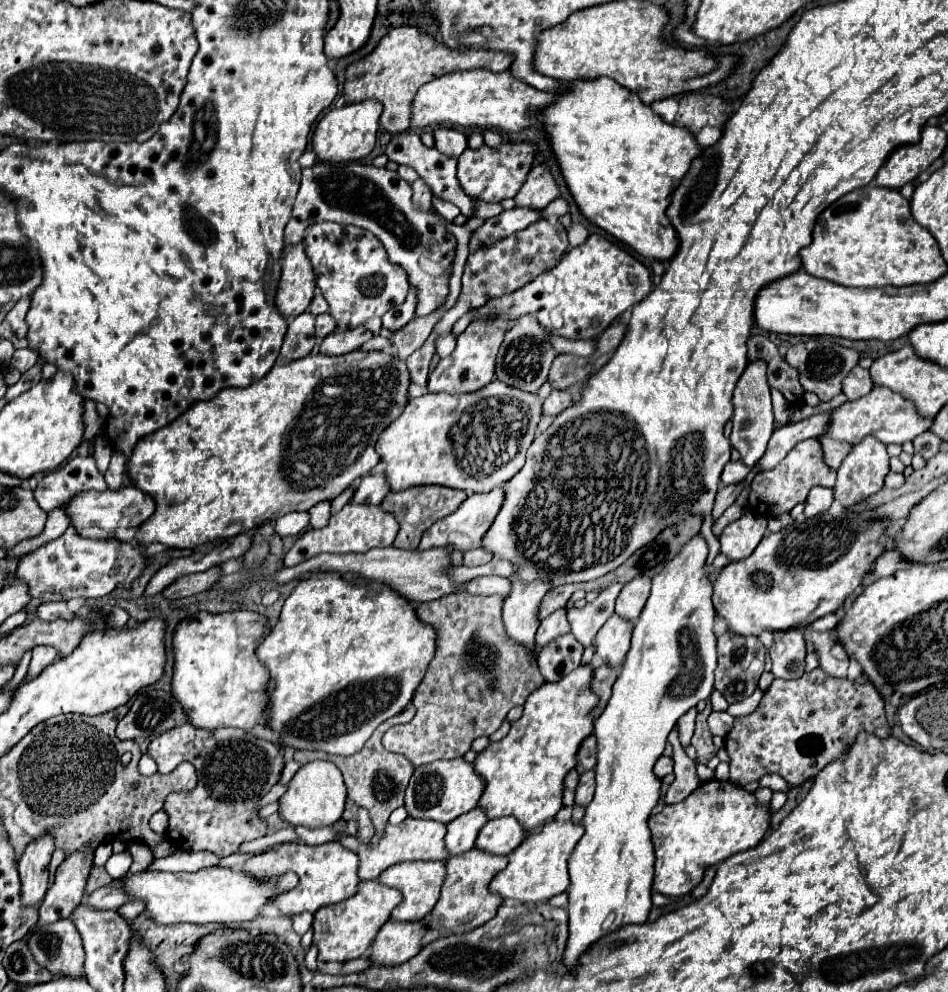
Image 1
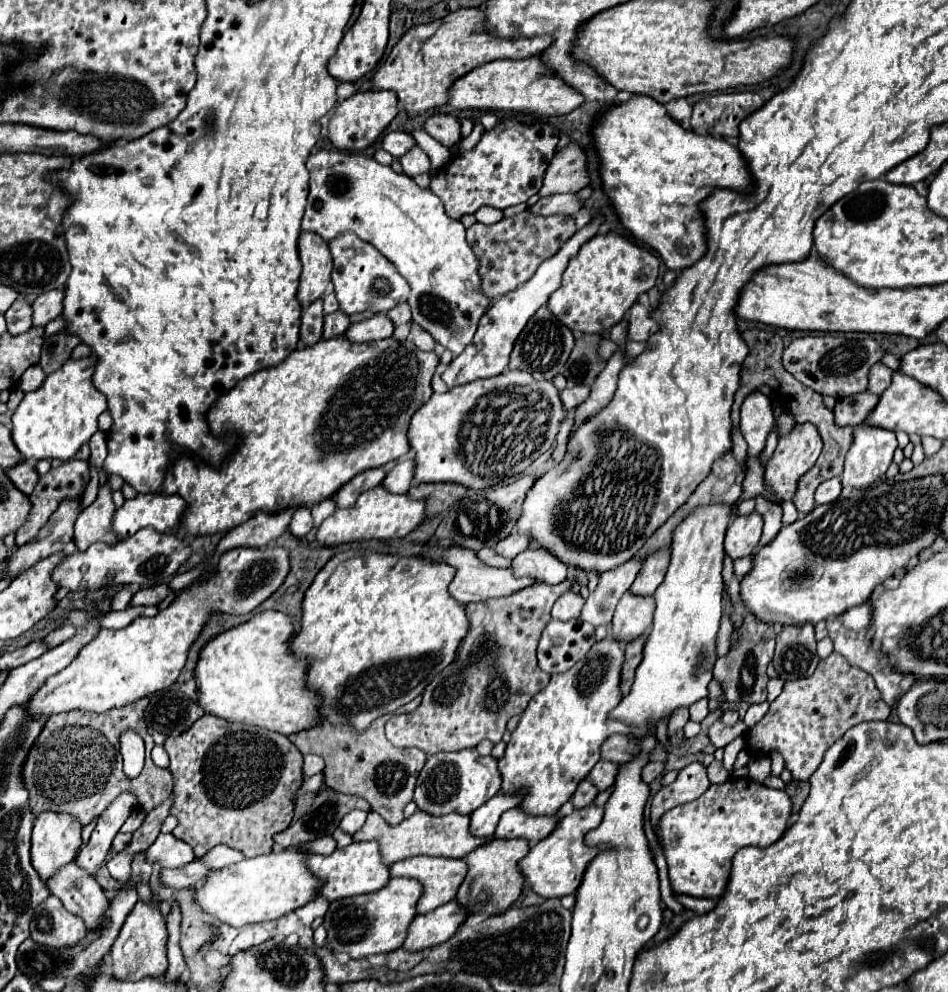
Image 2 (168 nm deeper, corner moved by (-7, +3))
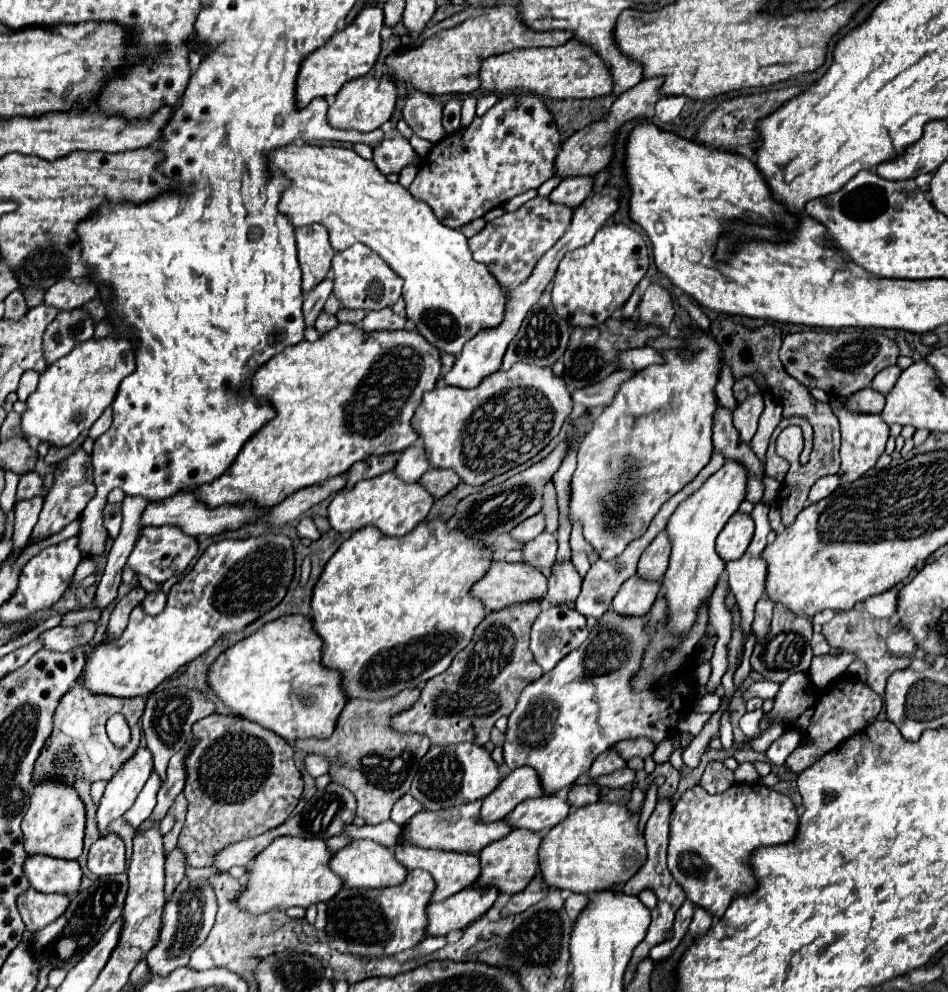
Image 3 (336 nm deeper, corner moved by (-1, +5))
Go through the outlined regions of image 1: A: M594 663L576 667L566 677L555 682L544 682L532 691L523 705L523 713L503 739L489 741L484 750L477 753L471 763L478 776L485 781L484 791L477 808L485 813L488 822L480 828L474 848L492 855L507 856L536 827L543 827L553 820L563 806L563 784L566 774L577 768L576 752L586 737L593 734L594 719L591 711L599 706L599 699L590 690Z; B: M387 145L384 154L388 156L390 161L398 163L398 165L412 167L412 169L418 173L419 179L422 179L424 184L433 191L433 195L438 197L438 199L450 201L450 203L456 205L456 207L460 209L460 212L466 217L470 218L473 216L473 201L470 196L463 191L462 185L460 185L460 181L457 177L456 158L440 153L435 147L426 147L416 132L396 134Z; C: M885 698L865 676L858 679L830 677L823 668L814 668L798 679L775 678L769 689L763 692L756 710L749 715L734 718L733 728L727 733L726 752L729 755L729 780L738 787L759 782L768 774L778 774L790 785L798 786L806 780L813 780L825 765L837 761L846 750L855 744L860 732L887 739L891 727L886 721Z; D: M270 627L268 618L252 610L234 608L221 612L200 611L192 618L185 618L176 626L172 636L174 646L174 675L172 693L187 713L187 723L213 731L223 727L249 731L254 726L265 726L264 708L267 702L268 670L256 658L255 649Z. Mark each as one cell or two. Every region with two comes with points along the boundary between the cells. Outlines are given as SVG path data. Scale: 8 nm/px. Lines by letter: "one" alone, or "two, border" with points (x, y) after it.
A: two, border (489, 820), (495, 817), (511, 815), (527, 833)
B: one
C: one
D: one

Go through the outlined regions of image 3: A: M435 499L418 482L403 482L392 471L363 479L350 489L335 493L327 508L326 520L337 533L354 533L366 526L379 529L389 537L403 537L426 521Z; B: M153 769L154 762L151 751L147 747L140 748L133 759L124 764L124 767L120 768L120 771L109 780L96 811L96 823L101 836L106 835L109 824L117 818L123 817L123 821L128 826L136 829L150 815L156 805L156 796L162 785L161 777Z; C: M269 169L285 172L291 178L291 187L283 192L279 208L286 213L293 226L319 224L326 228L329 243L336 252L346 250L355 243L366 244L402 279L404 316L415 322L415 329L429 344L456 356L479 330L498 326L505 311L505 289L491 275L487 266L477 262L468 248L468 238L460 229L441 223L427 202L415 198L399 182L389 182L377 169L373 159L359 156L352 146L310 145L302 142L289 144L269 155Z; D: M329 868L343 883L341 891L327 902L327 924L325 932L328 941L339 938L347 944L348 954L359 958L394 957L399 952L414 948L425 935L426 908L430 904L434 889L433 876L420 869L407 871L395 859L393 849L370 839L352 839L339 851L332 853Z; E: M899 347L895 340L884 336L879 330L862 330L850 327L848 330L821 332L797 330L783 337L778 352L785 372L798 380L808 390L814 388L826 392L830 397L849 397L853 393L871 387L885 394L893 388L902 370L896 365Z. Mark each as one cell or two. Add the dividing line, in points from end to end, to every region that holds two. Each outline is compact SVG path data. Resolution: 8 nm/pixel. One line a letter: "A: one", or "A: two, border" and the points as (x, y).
A: one
B: two, border (152, 769), (134, 801), (122, 814), (123, 816)
C: one
D: two, border (408, 871), (404, 879), (397, 884), (377, 888), (343, 887)
E: two, border (895, 365), (891, 364), (881, 369), (870, 381), (870, 386)

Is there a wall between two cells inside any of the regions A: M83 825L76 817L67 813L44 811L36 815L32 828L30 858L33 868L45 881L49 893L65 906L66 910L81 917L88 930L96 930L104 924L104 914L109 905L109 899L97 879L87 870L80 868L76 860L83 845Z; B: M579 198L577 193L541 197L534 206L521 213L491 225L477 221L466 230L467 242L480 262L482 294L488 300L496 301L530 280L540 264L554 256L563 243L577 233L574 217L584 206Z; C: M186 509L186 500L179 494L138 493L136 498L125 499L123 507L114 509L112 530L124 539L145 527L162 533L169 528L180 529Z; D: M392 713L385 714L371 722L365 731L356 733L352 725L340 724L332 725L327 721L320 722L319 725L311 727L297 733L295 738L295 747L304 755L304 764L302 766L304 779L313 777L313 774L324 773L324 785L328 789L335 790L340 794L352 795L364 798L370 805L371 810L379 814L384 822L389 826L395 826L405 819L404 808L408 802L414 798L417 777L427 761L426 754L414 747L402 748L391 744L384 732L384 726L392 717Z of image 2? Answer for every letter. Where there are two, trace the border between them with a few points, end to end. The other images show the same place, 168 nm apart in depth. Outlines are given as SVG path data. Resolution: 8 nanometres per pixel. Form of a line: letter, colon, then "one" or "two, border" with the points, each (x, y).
A: two, border (74, 861), (63, 865), (45, 881)
B: two, border (530, 209), (531, 212), (541, 215), (559, 213), (573, 217)
C: one
D: two, border (304, 755), (308, 753), (318, 754), (325, 764), (324, 772)

